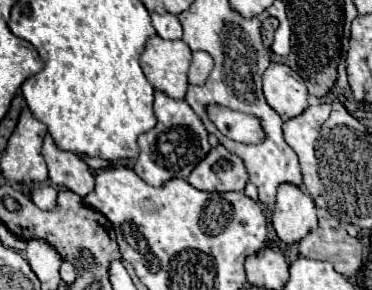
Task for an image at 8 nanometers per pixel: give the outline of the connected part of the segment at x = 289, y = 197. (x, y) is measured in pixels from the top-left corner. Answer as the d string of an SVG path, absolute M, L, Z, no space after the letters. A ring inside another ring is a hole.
M285 183L277 191L271 223L281 243L299 243L311 229L317 227L317 211L313 199L305 191Z

